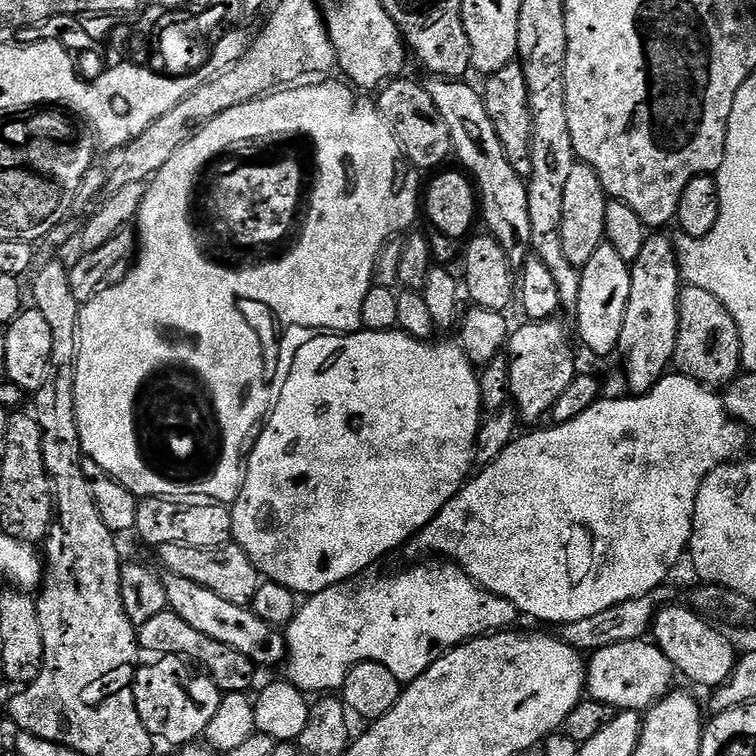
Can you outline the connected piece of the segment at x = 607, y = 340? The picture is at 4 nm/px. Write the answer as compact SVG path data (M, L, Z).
M606 242L594 250L590 262L580 269L582 290L578 290L574 332L580 335L581 342L596 356L608 356L620 347L622 322L626 322L626 302L630 302L631 273L629 261L621 258L618 250Z

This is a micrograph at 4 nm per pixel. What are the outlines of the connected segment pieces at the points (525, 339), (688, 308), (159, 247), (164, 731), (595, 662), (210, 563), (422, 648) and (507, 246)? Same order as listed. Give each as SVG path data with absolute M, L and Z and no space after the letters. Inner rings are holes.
M560 318L524 322L520 329L513 331L508 337L506 355L510 370L511 403L519 413L519 419L528 426L535 425L551 413L554 402L562 398L566 386L578 375L576 356L568 345L570 328L560 321ZM533 423L533 424L532 424Z
M685 283L678 298L678 330L676 349L672 355L675 371L679 375L694 378L708 388L720 390L741 375L741 354L738 326L730 310L726 310L726 306L722 306L722 302L718 302L710 290Z
M316 82L285 86L261 96L259 100L230 106L230 110L222 110L218 118L193 132L180 147L180 156L166 162L164 180L150 182L154 190L145 187L138 217L138 244L141 249L144 247L144 253L135 257L136 265L121 284L109 283L80 309L74 406L84 454L87 459L98 462L102 470L114 476L121 486L138 498L158 496L160 486L156 477L151 477L140 465L139 457L128 442L130 395L135 394L136 384L140 384L146 370L160 362L182 362L200 368L200 373L209 380L210 391L218 401L217 408L222 410L224 439L228 444L223 470L216 475L216 480L199 486L196 495L217 500L220 504L235 504L244 484L246 445L272 413L282 394L290 368L286 358L298 348L296 328L321 328L324 334L357 331L362 325L362 301L374 287L372 275L378 254L389 240L415 225L412 223L416 220L416 203L422 200L421 173L402 155L396 135L382 118L377 101L344 82L312 83ZM275 132L308 132L316 139L316 144L320 144L320 188L316 188L316 204L312 204L312 220L308 220L309 230L304 244L296 256L273 268L240 272L240 276L220 272L220 268L204 264L200 252L196 252L196 244L192 244L192 232L188 232L190 183L196 172L200 172L200 164L204 164L212 152L226 148L231 138L248 140L248 136L273 136Z
M161 656L153 661L153 664L148 664L145 668L144 665L137 667L136 680L132 683L134 702L138 718L142 718L142 726L146 726L153 738L160 739L161 736L166 743L176 744L175 746L187 746L199 741L208 731L210 718L214 718L218 711L222 697L220 687L207 674L201 674L191 663L185 662L179 656Z
M647 639L618 642L591 653L586 660L586 692L598 702L606 702L621 712L645 713L662 697L673 691L672 679L678 673L670 658L662 654L655 642Z
M234 542L224 544L221 548L167 544L158 549L158 556L167 571L173 572L175 576L190 578L190 582L198 582L198 586L206 586L206 590L214 590L214 594L226 598L226 602L234 602L234 606L249 607L262 583L260 571L254 562L250 562L248 555Z
M436 558L433 564L416 564L381 580L364 580L336 584L307 597L297 607L296 617L288 623L286 639L286 680L304 694L332 694L343 689L348 672L362 662L378 662L407 686L417 680L430 665L449 648L457 648L466 640L508 630L518 620L516 607L506 598L498 598L477 586L457 564Z
M432 78L426 87L430 98L434 98L434 106L438 106L438 114L446 121L446 130L450 130L450 142L454 156L460 159L459 167L470 177L478 193L478 212L487 235L496 239L498 246L506 250L508 261L513 269L523 268L532 250L530 242L530 202L525 177L520 176L510 166L510 158L506 158L506 150L502 150L502 142L498 142L498 130L494 130L494 122L490 122L490 114L486 114L484 97L479 87L471 88L463 79L445 80Z

